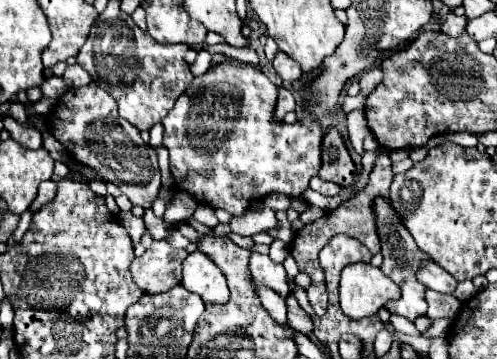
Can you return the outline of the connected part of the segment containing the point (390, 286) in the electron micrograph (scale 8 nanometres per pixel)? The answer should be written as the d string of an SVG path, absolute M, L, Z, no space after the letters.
M351 264L341 274L339 284L341 310L353 318L365 318L377 314L389 300L401 296L399 286L371 264Z

